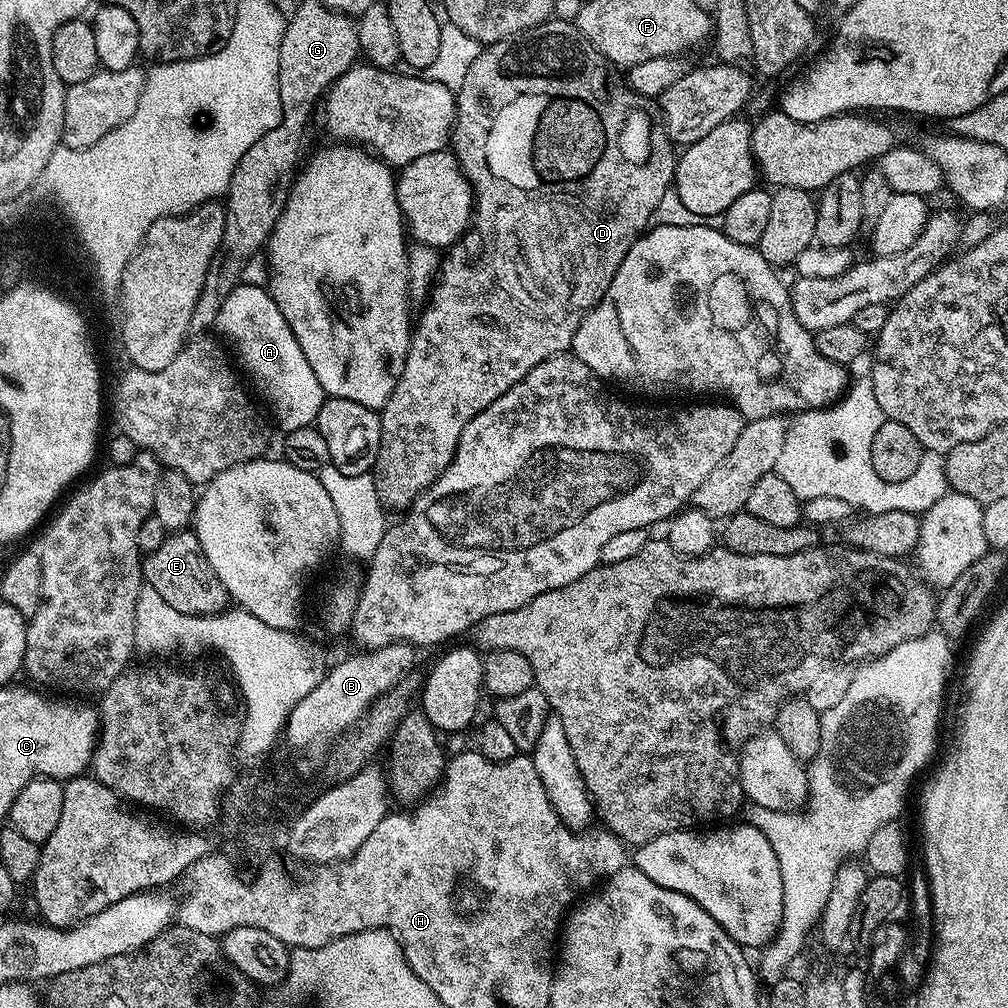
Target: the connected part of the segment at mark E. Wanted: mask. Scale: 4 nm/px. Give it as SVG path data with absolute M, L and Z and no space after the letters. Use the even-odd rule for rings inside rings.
M181 530L168 534L162 546L143 557L140 569L145 585L158 590L158 595L166 598L174 610L182 610L182 614L214 616L229 607L226 586L222 586L218 574L214 574L214 566L210 566L195 531Z

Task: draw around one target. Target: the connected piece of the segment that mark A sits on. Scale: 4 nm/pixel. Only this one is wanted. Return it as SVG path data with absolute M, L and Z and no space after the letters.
M243 282L237 284L230 294L226 294L226 302L222 302L222 310L218 310L214 328L221 332L219 335L225 341L228 339L232 343L231 351L234 356L236 351L237 356L235 359L240 359L245 370L252 375L281 433L287 434L315 425L326 393L314 370L310 370L310 362L306 362L306 354L302 354L298 338L294 338L294 330L290 330L286 318L282 318L282 310L278 310L267 287L259 288Z

